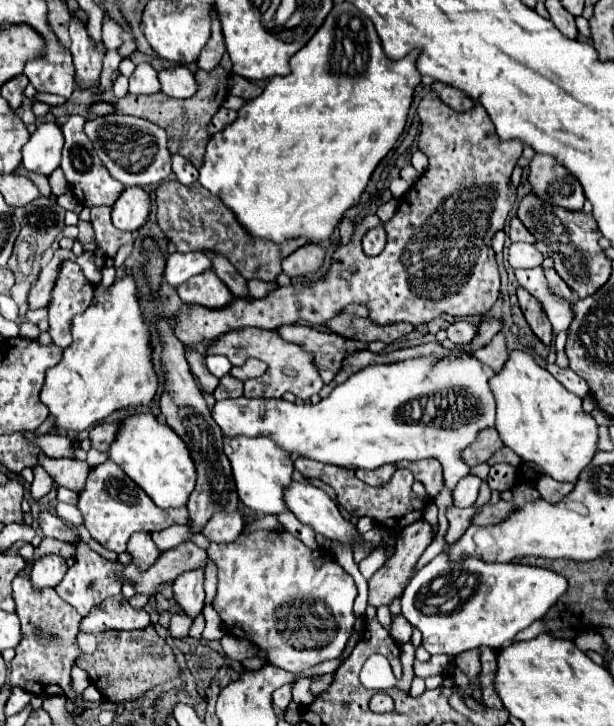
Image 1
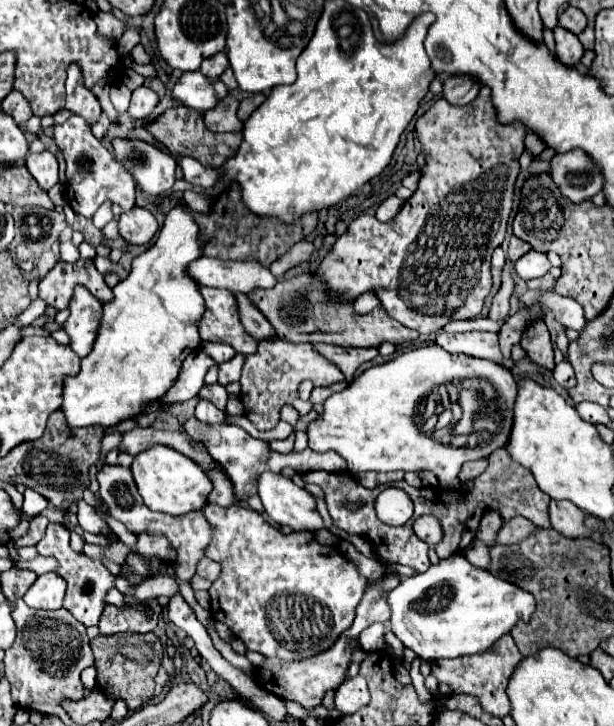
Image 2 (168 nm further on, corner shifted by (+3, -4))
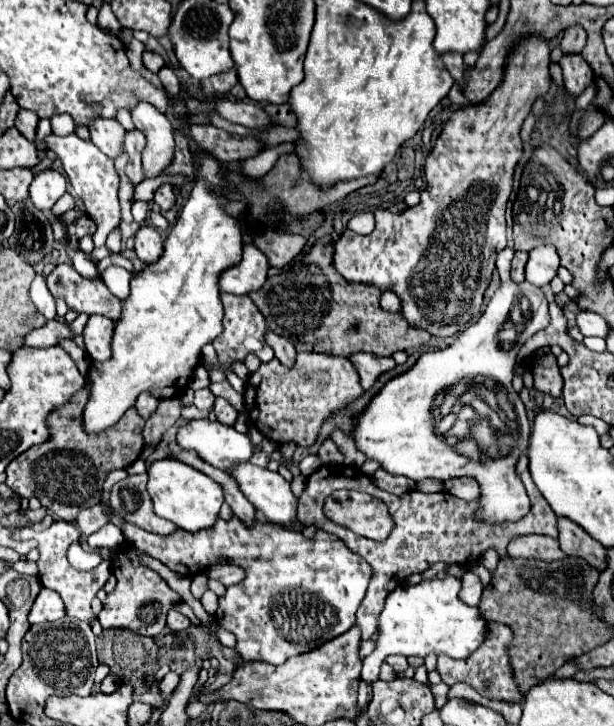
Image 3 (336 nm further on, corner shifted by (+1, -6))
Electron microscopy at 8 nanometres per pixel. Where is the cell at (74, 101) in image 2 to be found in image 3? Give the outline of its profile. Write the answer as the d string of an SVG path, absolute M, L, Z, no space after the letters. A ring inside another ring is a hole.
M98 117L98 121L94 121L94 125L90 125L90 141L100 151L104 151L108 157L114 159L122 151L124 127L116 119Z

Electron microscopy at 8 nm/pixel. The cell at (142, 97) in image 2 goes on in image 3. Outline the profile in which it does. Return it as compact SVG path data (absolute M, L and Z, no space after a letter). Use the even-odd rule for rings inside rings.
M138 103L132 111L132 121L140 129L148 143L142 151L142 167L146 177L156 177L164 167L170 165L174 157L174 137L172 125L164 113L158 113L150 103Z

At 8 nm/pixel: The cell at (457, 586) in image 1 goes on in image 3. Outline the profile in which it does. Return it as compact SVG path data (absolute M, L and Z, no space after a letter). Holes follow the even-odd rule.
M446 575L444 579L432 579L432 581L420 581L416 585L398 585L388 597L386 597L386 605L380 613L380 635L376 641L376 651L372 655L368 655L362 663L361 679L373 683L379 679L380 663L384 657L388 655L404 655L404 657L426 657L430 653L434 655L448 655L454 659L466 659L470 657L480 645L482 641L486 641L486 637L490 635L490 627L488 627L488 619L484 617L480 607L472 607L472 605L464 605L464 601L460 599L460 589L462 589L462 581L458 577Z

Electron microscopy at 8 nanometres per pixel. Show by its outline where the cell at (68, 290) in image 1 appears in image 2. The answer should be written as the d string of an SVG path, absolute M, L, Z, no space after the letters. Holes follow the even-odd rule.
M76 287L74 299L70 303L70 317L64 323L64 331L72 339L72 351L86 357L96 341L96 331L100 327L102 303L86 291L86 287Z

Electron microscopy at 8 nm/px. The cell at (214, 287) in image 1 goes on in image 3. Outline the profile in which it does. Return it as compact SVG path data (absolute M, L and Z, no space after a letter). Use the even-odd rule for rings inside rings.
M222 293L222 305L224 305L224 331L220 337L216 337L212 341L220 363L224 367L230 367L232 361L236 359L244 359L248 353L254 353L260 361L270 361L274 357L272 349L264 343L264 333L266 333L266 323L262 313L258 311L258 307L252 303L252 299L248 295L230 295L230 293Z

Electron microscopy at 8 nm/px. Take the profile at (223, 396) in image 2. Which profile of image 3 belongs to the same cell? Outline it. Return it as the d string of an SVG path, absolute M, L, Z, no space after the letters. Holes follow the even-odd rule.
M218 397L218 399L216 399L214 413L216 413L218 421L222 421L222 423L226 423L226 425L234 425L236 415L238 415L238 411L236 411L236 409L226 401L226 399L222 399L222 397Z

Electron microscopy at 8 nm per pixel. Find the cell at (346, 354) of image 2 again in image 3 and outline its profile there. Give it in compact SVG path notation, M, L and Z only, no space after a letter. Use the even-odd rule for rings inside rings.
M354 353L354 355L350 355L350 361L356 367L356 371L360 375L360 385L364 389L370 389L380 373L384 373L396 365L392 357L372 357L372 353Z

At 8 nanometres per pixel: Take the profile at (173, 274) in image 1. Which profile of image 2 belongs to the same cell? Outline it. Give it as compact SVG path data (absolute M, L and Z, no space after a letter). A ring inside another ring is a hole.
M200 257L188 267L188 275L204 287L218 287L244 295L254 289L270 289L276 285L276 277L270 273L270 269L262 267L256 259L220 261Z

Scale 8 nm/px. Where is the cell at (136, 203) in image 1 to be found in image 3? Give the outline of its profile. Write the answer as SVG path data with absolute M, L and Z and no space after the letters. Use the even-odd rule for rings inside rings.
M142 225L134 235L134 251L144 263L152 263L162 255L162 237L152 225Z

